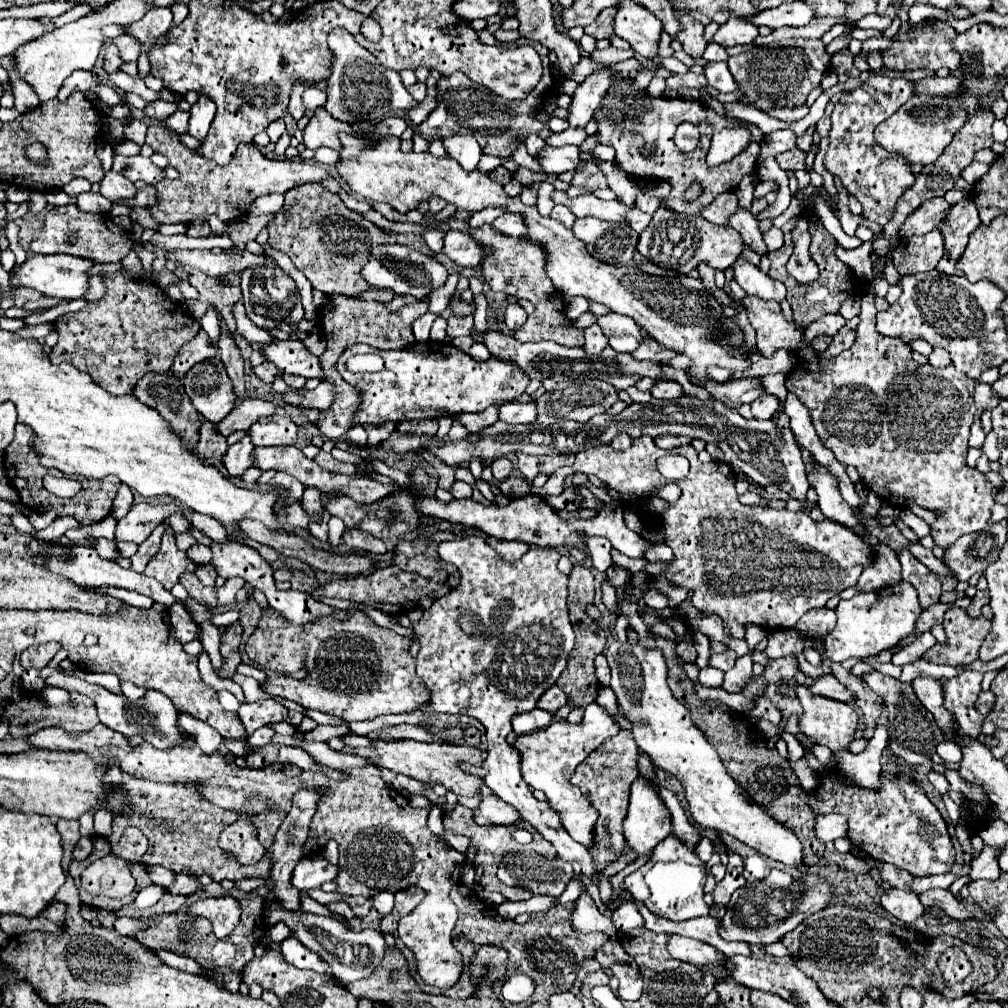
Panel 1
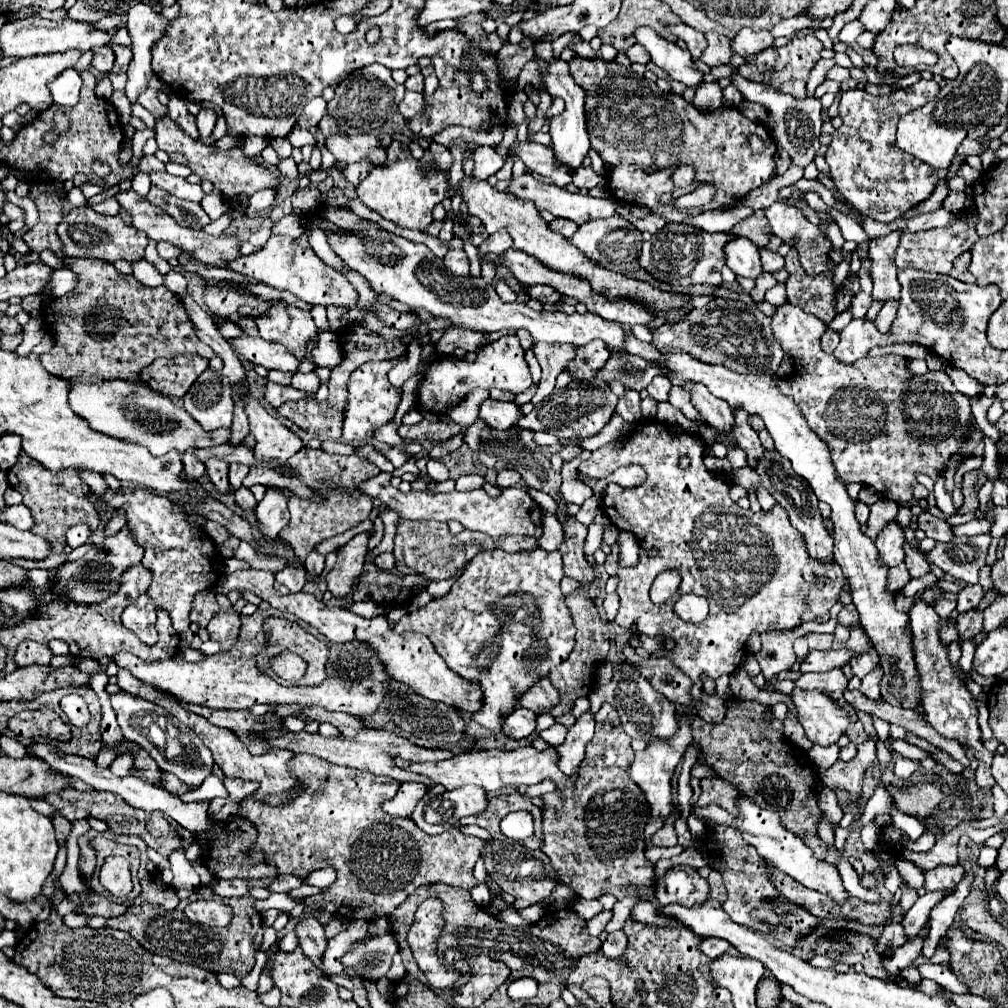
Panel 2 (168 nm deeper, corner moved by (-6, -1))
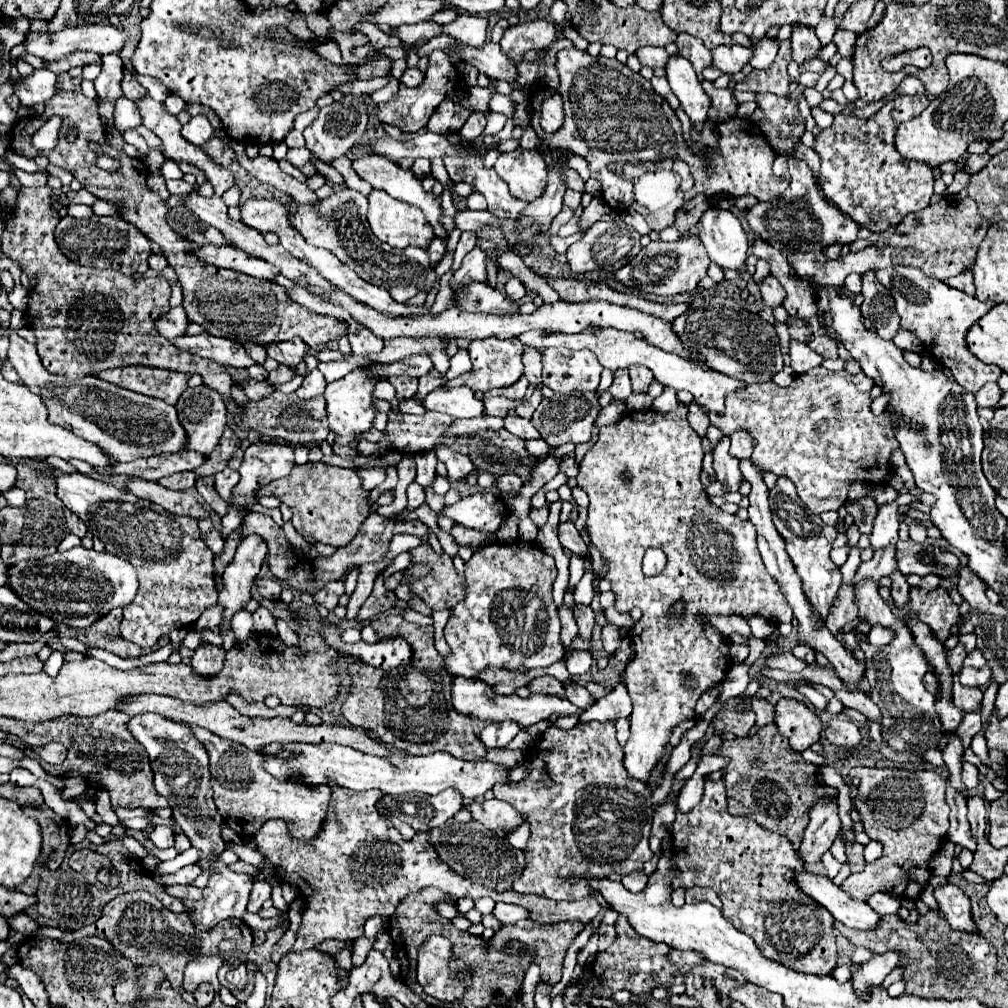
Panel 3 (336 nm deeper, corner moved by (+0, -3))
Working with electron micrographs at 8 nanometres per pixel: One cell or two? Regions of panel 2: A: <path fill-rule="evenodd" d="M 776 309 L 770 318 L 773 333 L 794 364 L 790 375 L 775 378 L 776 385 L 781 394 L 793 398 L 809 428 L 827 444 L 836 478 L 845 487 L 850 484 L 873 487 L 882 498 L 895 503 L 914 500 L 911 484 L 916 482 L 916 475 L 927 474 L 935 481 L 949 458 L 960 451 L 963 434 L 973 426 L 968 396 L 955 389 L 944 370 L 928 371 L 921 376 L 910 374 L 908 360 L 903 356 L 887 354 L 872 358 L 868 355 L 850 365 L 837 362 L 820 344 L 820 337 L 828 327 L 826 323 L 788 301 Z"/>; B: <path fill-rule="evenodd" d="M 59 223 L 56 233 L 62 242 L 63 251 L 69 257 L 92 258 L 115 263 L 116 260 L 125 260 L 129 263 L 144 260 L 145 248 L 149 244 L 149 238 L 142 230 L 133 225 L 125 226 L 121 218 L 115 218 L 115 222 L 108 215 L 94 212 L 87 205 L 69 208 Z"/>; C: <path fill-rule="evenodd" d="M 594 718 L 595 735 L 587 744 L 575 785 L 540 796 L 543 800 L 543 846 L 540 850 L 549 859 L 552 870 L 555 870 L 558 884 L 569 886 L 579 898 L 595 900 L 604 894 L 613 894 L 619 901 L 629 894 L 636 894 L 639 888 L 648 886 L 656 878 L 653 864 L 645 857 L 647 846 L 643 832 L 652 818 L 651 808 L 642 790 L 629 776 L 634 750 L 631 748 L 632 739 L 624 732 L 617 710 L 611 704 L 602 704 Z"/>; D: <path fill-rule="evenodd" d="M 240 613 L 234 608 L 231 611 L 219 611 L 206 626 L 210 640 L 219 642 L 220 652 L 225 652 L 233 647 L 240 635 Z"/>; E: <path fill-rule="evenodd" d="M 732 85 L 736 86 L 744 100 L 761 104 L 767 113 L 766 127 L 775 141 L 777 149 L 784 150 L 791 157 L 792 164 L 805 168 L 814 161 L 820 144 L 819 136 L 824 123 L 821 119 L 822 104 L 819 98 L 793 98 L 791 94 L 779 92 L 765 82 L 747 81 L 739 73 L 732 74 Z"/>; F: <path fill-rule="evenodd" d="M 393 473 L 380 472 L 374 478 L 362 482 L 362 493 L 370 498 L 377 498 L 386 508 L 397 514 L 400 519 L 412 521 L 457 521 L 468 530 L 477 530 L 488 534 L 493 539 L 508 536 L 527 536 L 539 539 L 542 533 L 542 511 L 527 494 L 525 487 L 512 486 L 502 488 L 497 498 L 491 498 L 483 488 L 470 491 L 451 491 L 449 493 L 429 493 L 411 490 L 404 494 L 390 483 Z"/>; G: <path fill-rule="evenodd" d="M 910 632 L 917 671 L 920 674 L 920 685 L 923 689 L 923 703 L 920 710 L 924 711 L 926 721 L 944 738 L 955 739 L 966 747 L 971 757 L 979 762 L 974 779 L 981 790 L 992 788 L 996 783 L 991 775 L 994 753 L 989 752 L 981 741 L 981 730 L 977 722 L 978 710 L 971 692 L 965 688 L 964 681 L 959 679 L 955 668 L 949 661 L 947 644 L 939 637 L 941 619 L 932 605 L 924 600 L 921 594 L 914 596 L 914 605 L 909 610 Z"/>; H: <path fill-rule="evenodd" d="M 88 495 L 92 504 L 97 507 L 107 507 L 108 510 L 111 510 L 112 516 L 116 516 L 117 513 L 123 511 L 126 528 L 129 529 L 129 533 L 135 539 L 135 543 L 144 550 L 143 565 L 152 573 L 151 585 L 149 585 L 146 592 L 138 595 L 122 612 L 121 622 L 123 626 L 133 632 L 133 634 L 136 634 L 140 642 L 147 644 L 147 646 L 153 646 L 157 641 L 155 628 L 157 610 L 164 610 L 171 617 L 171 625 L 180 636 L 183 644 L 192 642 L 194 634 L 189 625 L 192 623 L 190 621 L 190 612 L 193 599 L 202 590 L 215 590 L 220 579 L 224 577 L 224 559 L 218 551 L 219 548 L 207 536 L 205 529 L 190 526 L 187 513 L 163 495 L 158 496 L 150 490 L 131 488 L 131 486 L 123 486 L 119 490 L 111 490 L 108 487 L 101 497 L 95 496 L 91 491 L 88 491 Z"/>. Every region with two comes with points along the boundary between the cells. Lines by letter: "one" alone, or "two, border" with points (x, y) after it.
A: one
B: one
C: one
D: one
E: one
F: one
G: one
H: one

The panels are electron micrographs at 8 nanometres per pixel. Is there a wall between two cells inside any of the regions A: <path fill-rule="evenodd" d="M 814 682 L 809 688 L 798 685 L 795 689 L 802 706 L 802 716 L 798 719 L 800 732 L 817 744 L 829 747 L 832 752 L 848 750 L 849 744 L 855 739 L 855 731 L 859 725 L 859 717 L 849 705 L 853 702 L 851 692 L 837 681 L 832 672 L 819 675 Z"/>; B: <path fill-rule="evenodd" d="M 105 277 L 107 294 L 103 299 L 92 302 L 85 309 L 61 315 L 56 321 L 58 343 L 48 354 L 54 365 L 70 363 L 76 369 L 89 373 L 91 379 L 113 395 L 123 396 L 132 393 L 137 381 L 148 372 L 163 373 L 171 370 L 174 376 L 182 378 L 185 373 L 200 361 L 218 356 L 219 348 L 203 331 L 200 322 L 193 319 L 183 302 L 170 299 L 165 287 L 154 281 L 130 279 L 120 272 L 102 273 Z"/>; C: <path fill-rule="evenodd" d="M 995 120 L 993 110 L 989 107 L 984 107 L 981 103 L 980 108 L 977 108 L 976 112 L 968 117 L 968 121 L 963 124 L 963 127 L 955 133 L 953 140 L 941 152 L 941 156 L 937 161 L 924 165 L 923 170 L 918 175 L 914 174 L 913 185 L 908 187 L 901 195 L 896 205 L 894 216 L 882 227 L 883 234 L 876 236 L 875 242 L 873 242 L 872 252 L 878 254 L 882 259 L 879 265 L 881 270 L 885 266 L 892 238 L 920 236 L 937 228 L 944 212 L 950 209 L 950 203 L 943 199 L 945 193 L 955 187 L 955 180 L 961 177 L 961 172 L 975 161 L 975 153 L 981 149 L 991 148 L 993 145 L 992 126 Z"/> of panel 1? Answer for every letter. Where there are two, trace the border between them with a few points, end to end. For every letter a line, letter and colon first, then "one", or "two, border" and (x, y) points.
A: two, border (808, 688), (816, 694), (829, 696), (848, 704)
B: two, border (202, 328), (174, 355), (172, 364), (169, 367), (170, 369)
C: two, border (942, 197), (926, 199), (910, 213), (900, 225), (897, 232), (898, 237)

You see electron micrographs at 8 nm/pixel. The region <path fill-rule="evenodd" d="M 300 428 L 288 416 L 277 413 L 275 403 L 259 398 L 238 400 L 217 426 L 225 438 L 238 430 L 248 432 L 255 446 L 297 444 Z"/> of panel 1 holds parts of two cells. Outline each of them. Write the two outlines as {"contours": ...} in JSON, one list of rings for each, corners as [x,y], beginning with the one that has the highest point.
{"contours":[[[[243,398],[236,402],[234,409],[218,423],[217,430],[222,436],[242,430],[248,432],[253,422],[261,417],[269,417],[277,413],[277,406],[271,401],[259,398]]],[[[276,413],[253,422],[248,433],[255,446],[281,446],[298,443],[298,427],[288,416]]]]}

